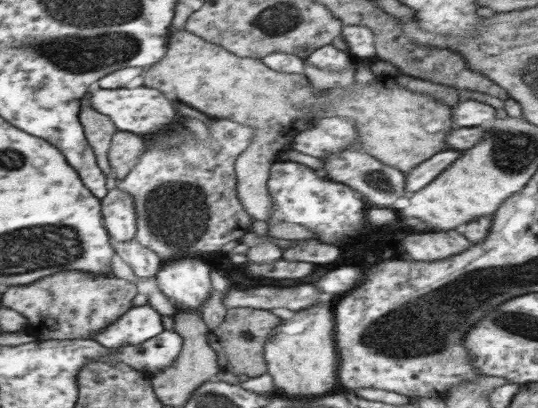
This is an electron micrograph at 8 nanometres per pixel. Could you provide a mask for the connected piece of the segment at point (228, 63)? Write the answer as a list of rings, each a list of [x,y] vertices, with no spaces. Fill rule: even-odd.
[[[178,30],[170,42],[170,54],[162,57],[160,76],[152,70],[150,87],[161,91],[210,118],[230,119],[254,129],[254,137],[236,162],[238,194],[242,207],[257,220],[266,222],[272,213],[272,198],[268,192],[269,168],[284,147],[288,148],[298,128],[292,128],[294,118],[302,118],[302,102],[312,96],[312,88],[304,74],[286,74],[266,66],[260,59],[238,57],[219,45]],[[154,78],[154,80],[150,80]]]

